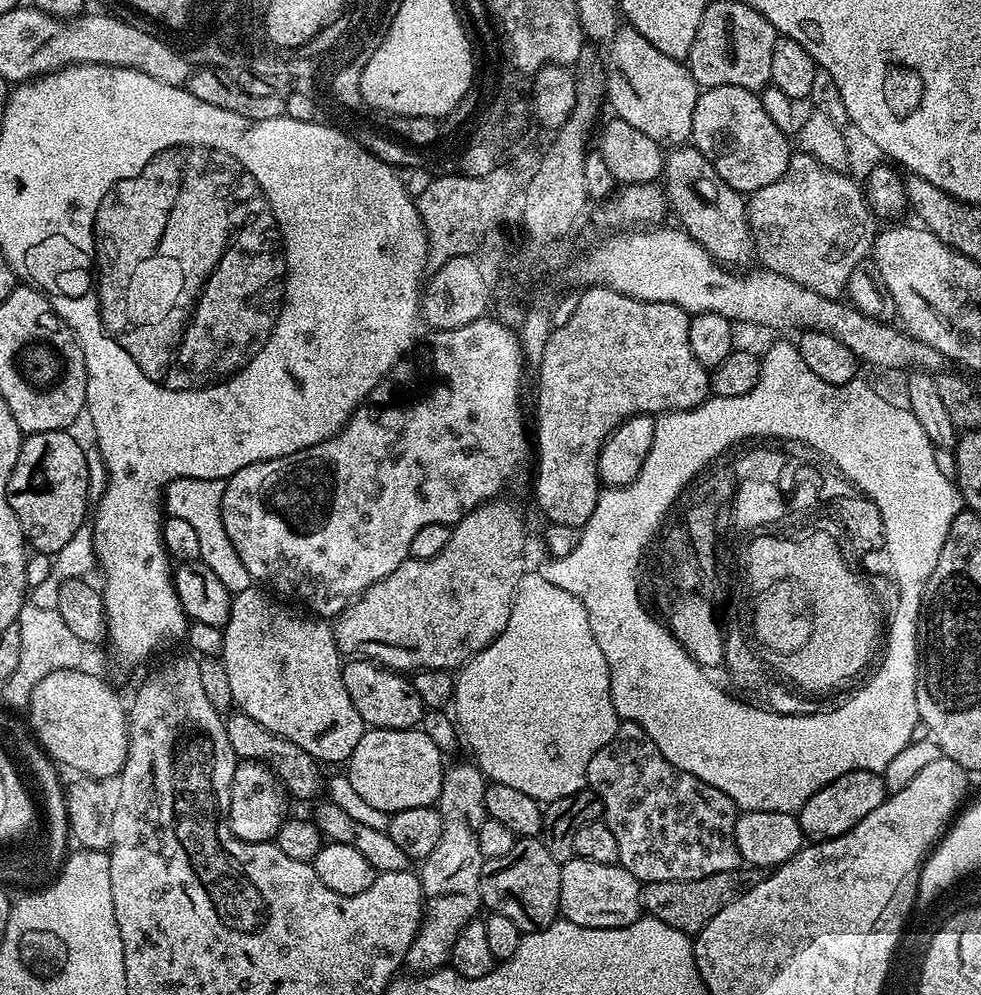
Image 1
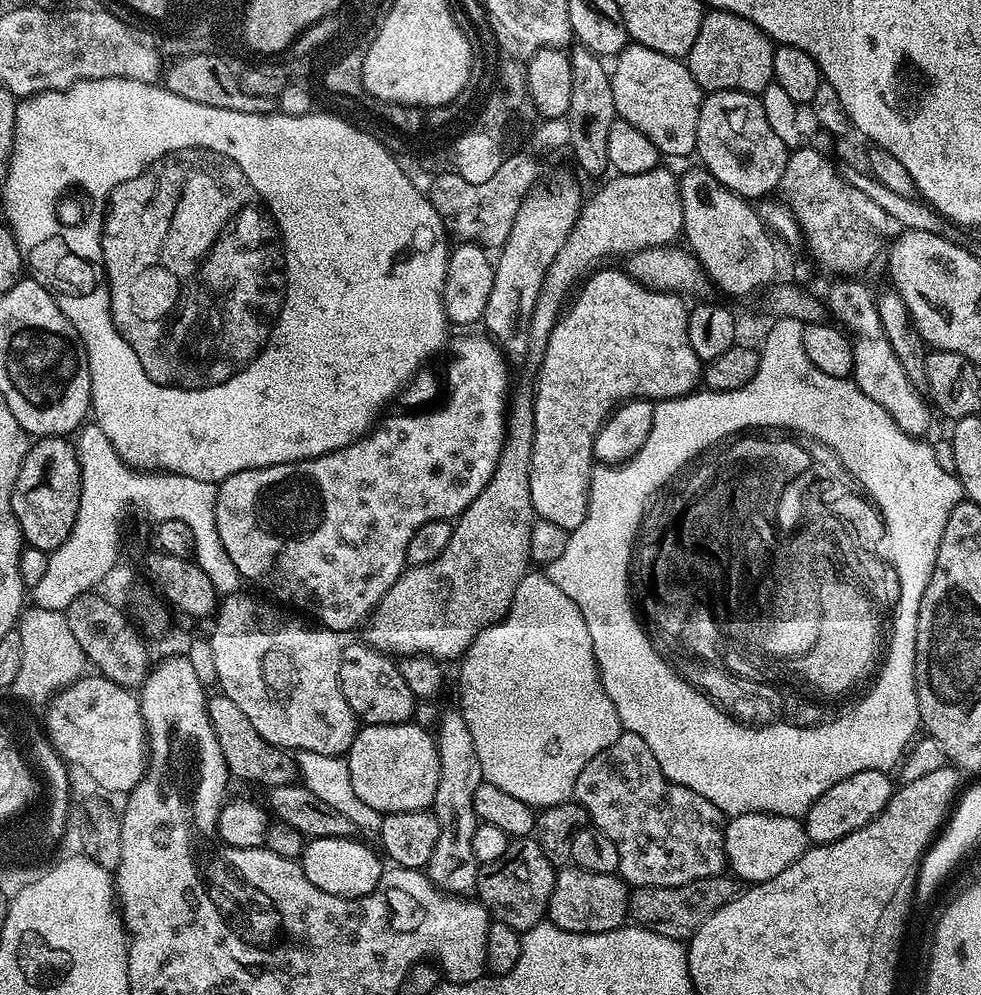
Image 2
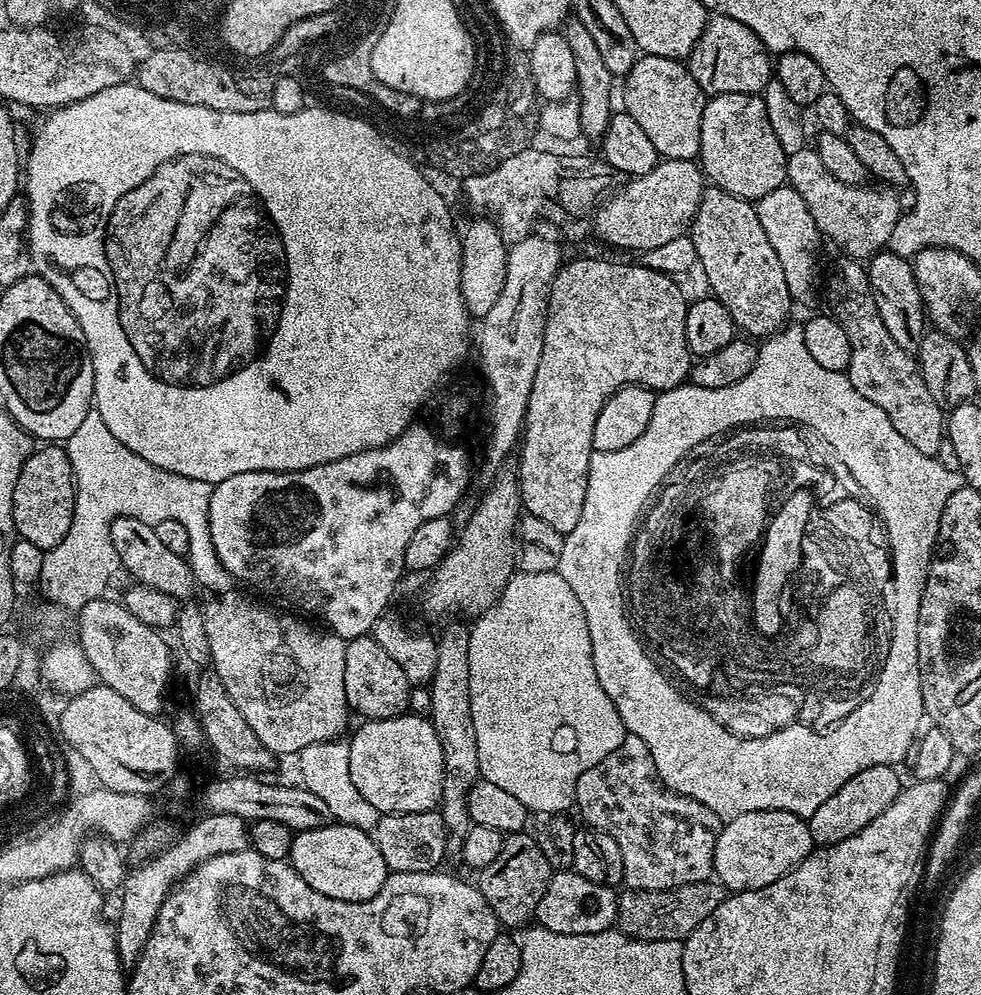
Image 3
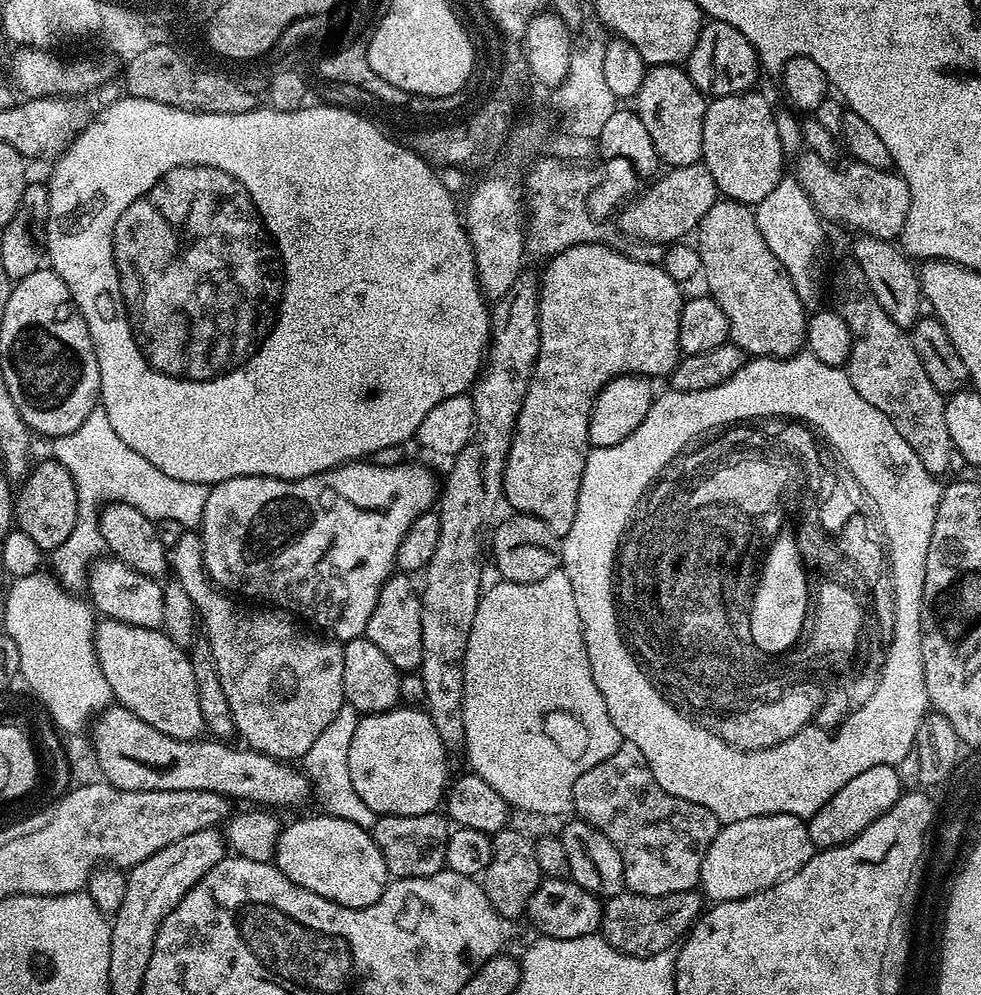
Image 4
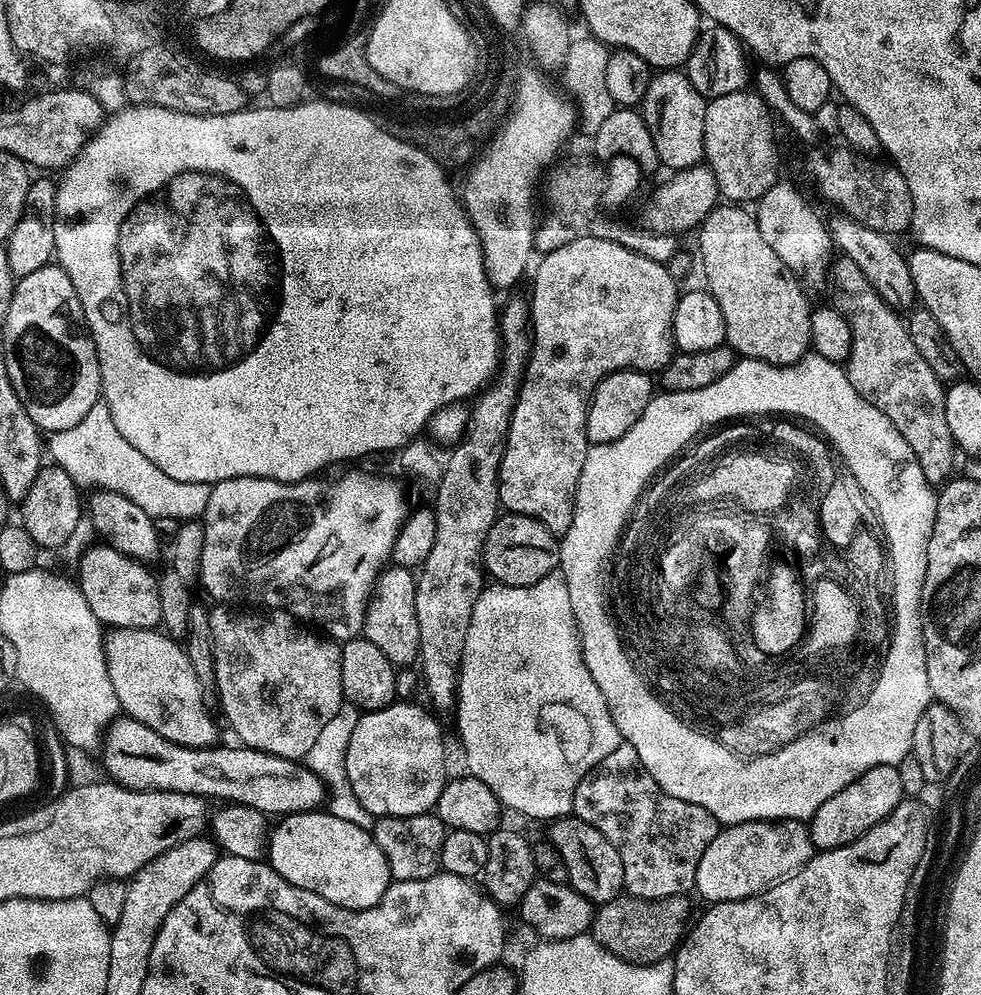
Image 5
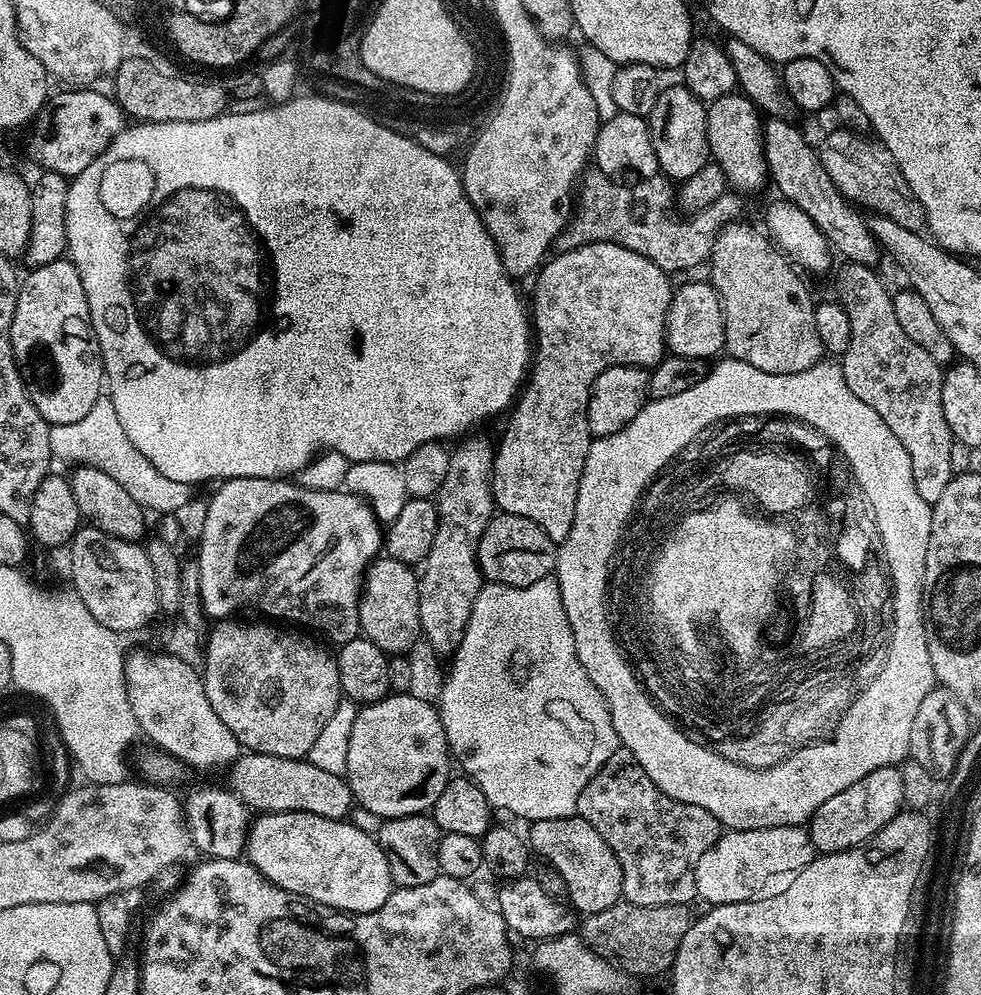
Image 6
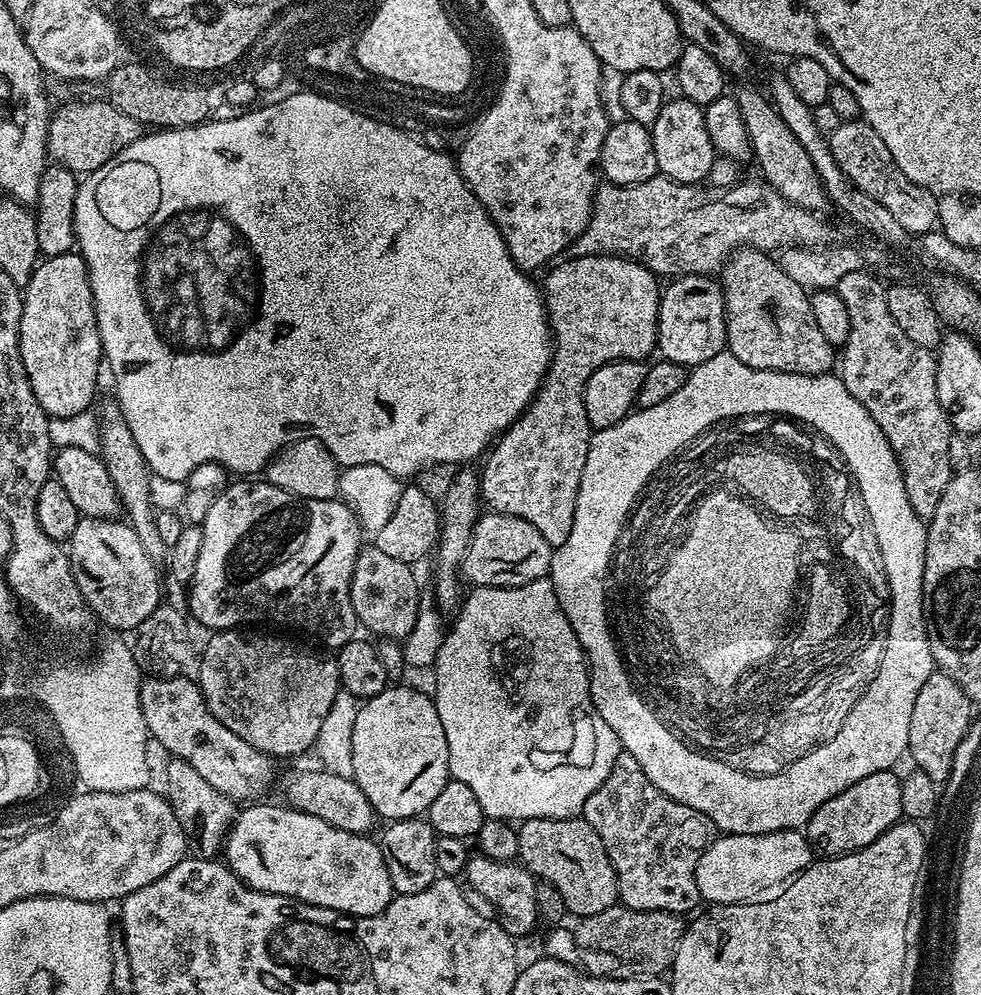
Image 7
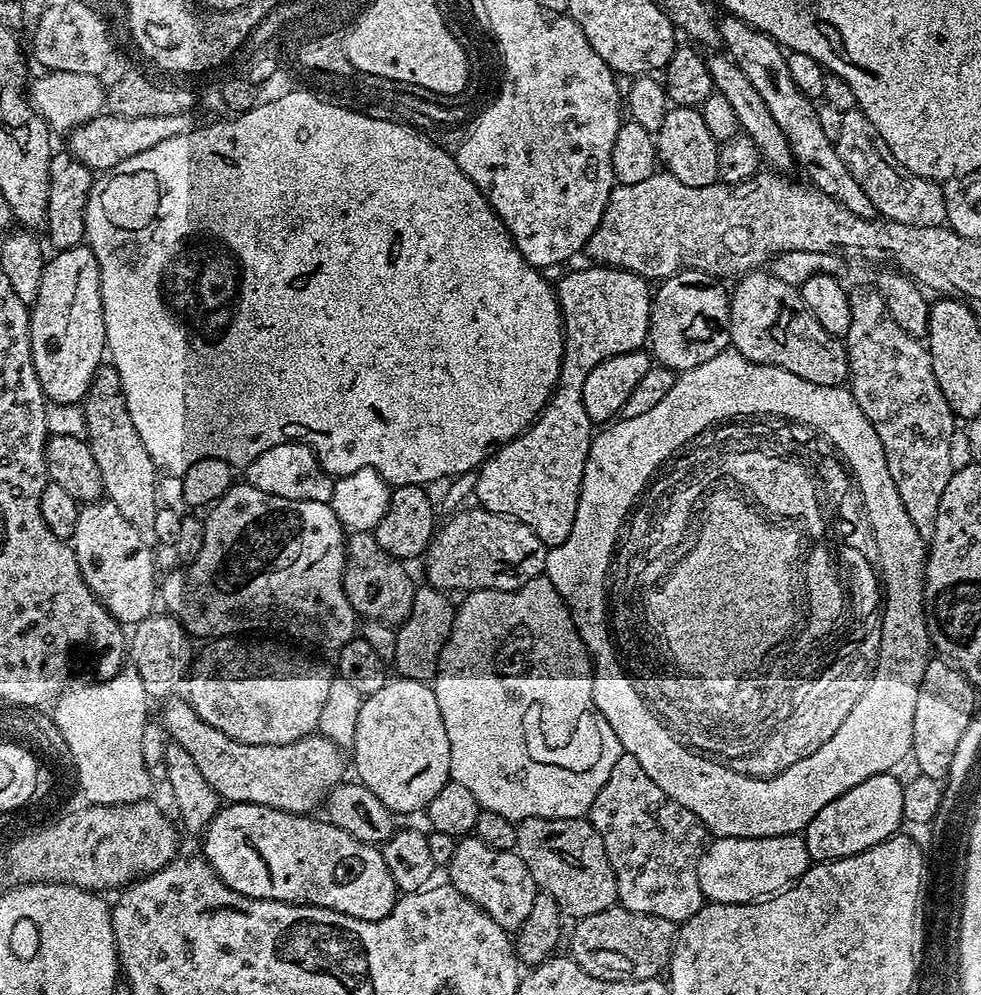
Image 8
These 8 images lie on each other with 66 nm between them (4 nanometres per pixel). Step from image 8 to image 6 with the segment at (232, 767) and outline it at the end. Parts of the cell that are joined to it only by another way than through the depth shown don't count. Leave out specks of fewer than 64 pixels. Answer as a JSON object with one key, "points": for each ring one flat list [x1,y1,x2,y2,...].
{"points":[[129,651,124,661,128,701,134,710,137,729,143,735,145,732,155,747,169,752,181,765,231,769,242,755,242,746,226,722,214,714,214,706,210,706,210,698,206,698,201,673,176,656,159,655]]}

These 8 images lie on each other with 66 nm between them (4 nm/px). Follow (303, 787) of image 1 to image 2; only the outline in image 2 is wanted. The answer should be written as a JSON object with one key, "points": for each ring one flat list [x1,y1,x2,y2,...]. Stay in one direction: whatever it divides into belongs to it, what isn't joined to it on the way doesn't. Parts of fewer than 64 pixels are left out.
{"points":[[222,694,208,696,208,717,210,726,214,726,214,734,218,734,218,746,222,746,222,754,226,758,226,766,233,777,240,780,253,780,256,784,264,784,265,789,297,783,298,760,291,751,274,746,254,730,250,718,230,702]]}

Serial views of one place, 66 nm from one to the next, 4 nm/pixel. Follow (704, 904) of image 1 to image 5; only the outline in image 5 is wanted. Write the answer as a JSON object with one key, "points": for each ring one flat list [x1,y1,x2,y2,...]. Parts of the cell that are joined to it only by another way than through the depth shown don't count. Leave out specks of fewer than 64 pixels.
{"points":[[624,894,595,909,590,934,602,947,610,950,610,954,626,962,657,964,659,960,669,959,684,939,693,919,690,901,688,896,638,900,634,896]]}

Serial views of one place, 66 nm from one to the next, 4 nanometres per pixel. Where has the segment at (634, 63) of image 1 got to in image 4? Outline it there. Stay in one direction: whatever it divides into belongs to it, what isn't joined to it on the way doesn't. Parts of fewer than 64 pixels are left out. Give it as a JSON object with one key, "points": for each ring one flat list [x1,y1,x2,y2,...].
{"points":[[674,64,649,67,634,97,634,111,650,133,654,150,658,150,658,158,668,168,701,163,702,122,707,109,708,100,704,93,694,86,683,67]]}

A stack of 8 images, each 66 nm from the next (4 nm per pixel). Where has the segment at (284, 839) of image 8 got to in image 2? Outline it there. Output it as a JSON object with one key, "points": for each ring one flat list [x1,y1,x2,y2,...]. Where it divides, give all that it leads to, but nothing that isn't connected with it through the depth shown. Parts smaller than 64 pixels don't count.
{"points":[[351,836,309,839,304,845,304,851,298,863,303,868,306,878,310,878,310,882,314,882,314,886,318,886,318,890,326,890,326,894,353,900,370,894,374,890,374,886,378,886,384,873,385,861,382,859,381,853,375,847,373,848,367,848,360,838]]}

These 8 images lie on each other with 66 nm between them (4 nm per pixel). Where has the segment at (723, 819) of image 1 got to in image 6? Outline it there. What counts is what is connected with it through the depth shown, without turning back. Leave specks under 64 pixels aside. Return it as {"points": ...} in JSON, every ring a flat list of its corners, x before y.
{"points":[[621,746,616,753,604,763,586,782,582,794,578,794,576,815,580,816,614,850,618,862,622,866,623,899,629,904,638,906,666,906,667,904,691,905,691,900,697,899,696,894,696,867,698,858,718,842,722,834,722,826,710,810,702,810,702,806,694,806,686,802,678,802,670,798,653,782,650,774,642,770,642,766,634,758,634,754]]}

